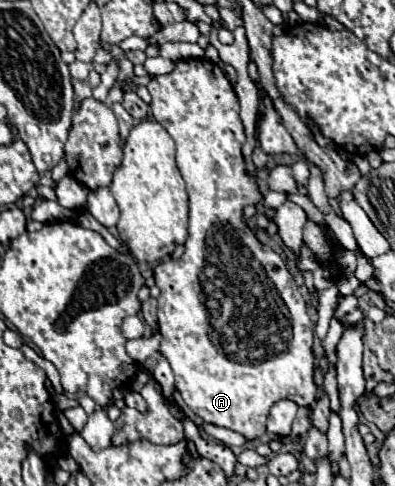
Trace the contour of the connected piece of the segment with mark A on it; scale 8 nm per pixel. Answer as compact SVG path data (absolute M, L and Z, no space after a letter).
M204 57L176 59L172 73L152 77L146 87L152 95L150 109L152 109L154 119L170 133L170 137L176 143L176 163L178 163L178 169L180 169L180 173L186 181L186 189L188 189L188 195L190 195L190 223L188 223L188 239L184 243L186 251L184 251L180 261L162 261L154 269L156 285L160 289L160 295L158 295L158 331L162 335L160 351L168 359L168 363L174 371L174 377L176 377L174 385L180 391L184 403L198 417L202 417L206 423L238 431L250 441L260 439L260 437L266 435L268 411L276 401L288 399L288 401L294 401L296 405L302 405L302 407L312 407L314 401L318 401L318 385L314 383L314 355L312 355L312 333L314 333L314 329L312 329L312 321L310 321L308 311L306 311L306 301L302 299L302 295L300 295L300 291L298 291L298 287L296 287L296 283L294 283L294 279L292 279L292 275L286 267L286 261L276 251L272 251L272 247L262 245L256 239L254 231L242 219L242 209L246 205L258 205L262 201L262 195L258 191L256 179L250 177L244 169L244 159L242 159L240 149L242 149L242 143L246 141L246 135L244 135L244 127L242 127L240 115L238 115L240 113L240 103L238 103L238 97L234 93L232 83L226 77L226 73L216 63L212 63Z

